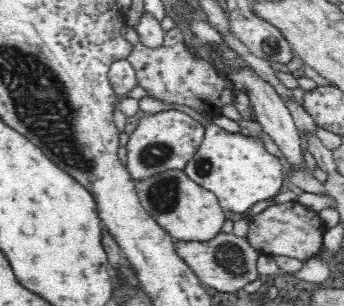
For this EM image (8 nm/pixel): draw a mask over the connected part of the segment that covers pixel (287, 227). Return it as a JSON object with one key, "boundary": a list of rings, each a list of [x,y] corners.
{"boundary":[[[296,201],[270,205],[257,215],[250,214],[247,223],[249,229],[246,238],[261,254],[309,260],[318,256],[323,249],[323,220],[318,216],[318,212]]]}

